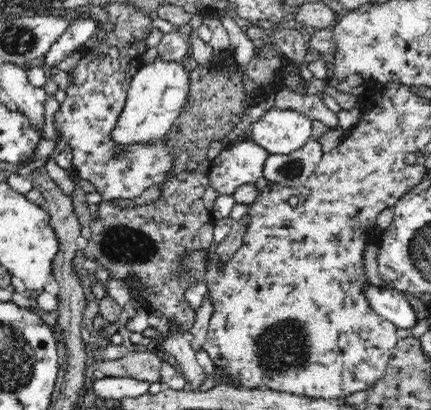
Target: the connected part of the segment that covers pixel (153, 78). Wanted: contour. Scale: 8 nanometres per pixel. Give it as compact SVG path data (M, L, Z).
M159 56L152 64L137 70L130 82L124 109L118 115L111 135L116 153L123 153L134 144L152 146L167 138L189 96L188 74L180 61L166 61Z

